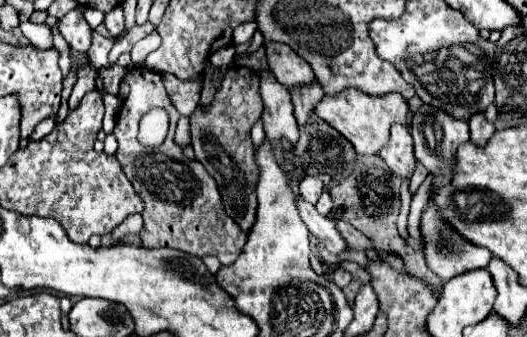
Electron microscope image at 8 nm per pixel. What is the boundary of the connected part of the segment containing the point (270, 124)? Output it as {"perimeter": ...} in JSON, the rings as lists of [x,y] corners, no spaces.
{"perimeter":[[[261,70],[259,78],[261,78],[259,92],[265,104],[263,128],[271,144],[275,146],[275,154],[281,156],[281,146],[279,146],[281,138],[287,138],[291,144],[297,144],[299,140],[299,128],[293,116],[291,94],[283,84],[277,82],[271,70]]]}

